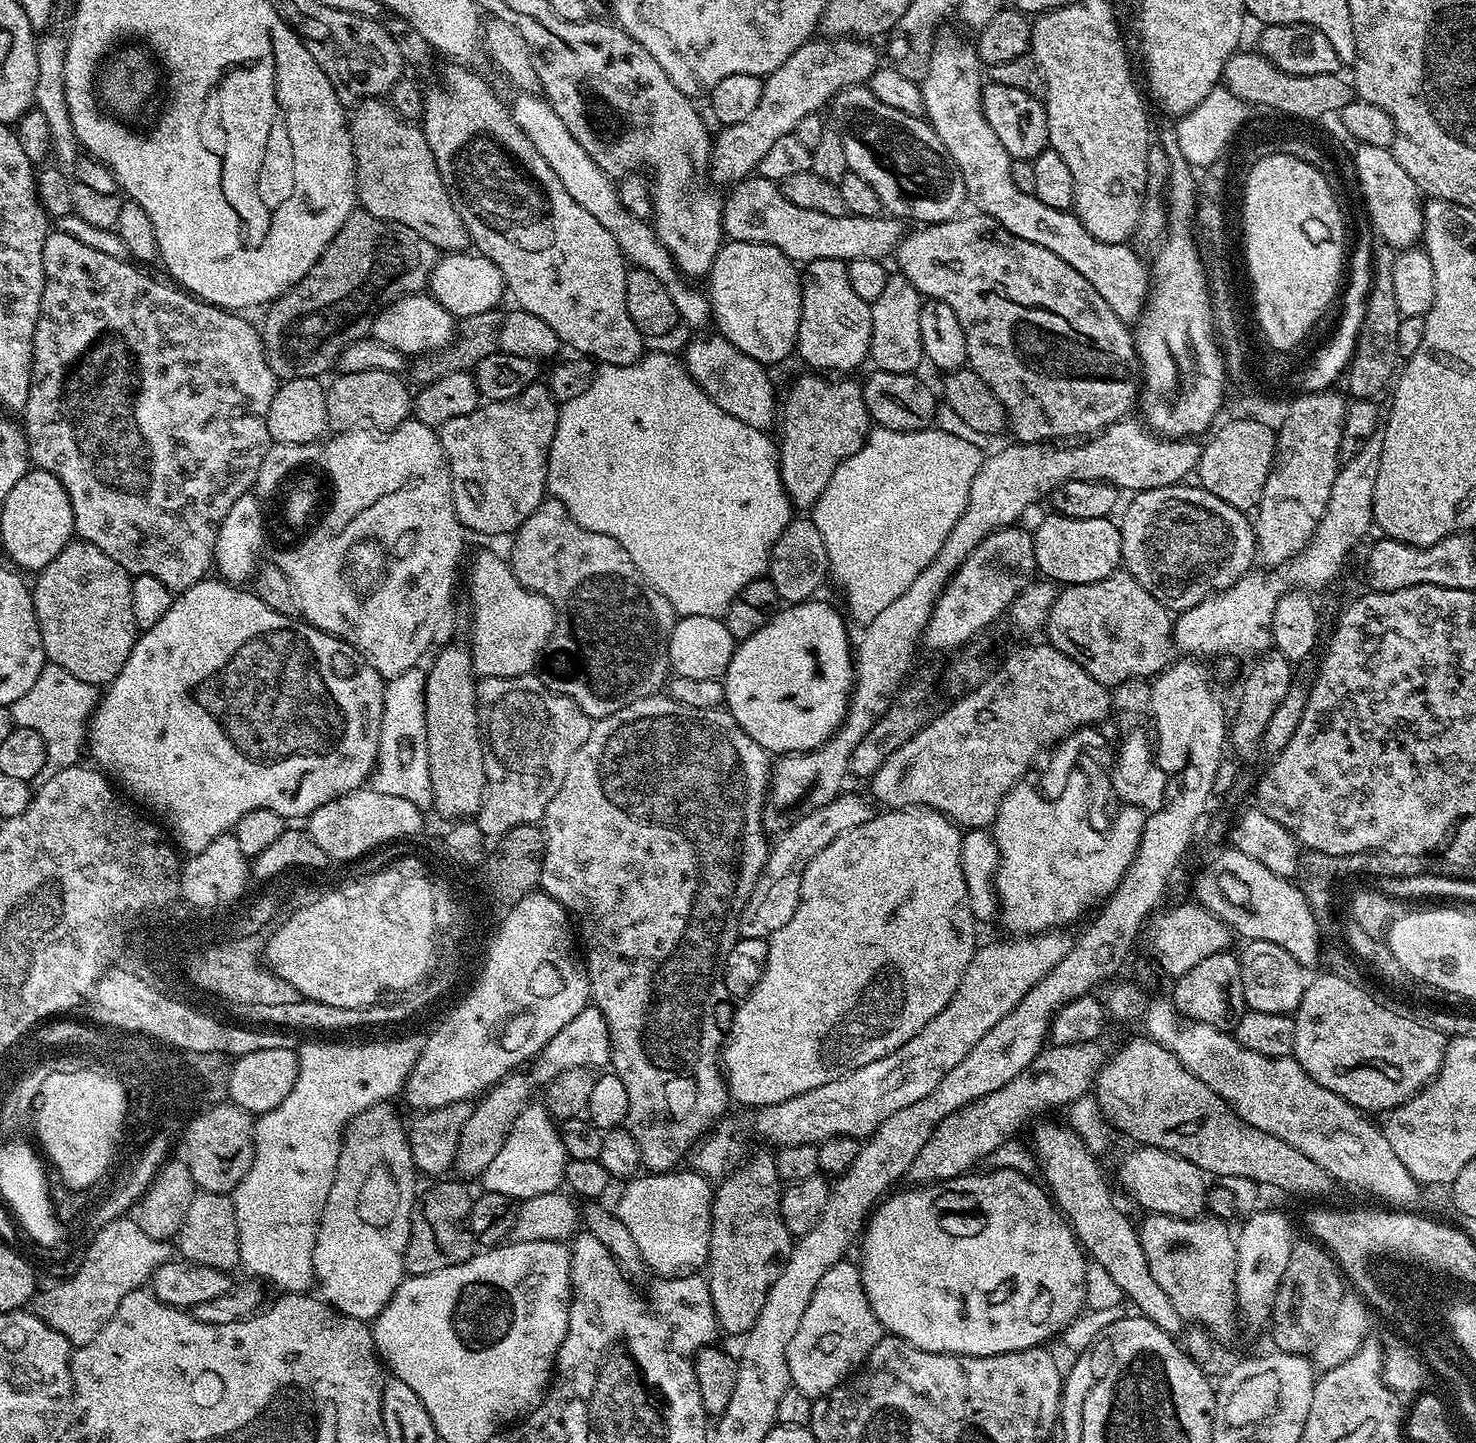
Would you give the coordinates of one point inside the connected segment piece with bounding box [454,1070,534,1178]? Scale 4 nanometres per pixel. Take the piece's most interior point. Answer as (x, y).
(494, 1113)

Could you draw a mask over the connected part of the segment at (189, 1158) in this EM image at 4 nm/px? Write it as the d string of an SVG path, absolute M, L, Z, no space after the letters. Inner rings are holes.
M221 1102L200 1112L187 1123L182 1134L186 1152L184 1153L184 1159L190 1166L190 1172L201 1191L228 1194L245 1177L246 1172L253 1164L255 1121L255 1117L250 1112L237 1104Z

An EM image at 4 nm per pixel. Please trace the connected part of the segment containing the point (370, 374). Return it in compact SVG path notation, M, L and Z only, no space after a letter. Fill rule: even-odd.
M366 370L362 374L340 374L337 380L327 385L326 414L328 415L328 428L333 433L352 432L356 428L367 428L377 432L390 432L405 420L409 419L410 409L414 399L413 393L408 393L408 388L394 372L382 370Z

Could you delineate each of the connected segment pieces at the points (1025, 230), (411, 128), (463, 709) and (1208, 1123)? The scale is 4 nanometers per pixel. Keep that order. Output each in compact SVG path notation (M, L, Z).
M937 35L932 50L932 57L929 62L929 69L926 70L926 76L919 83L922 102L924 103L924 116L938 138L942 138L942 146L954 158L958 170L962 174L964 183L964 195L969 205L973 204L977 213L994 218L994 222L1001 224L1010 234L1018 238L1026 238L1026 242L1034 242L1034 246L1042 246L1050 250L1050 254L1058 254L1062 262L1069 266L1074 266L1098 294L1102 294L1102 299L1106 301L1106 306L1118 314L1118 318L1125 322L1135 322L1139 320L1141 312L1144 311L1145 303L1150 295L1150 268L1147 263L1140 261L1141 253L1135 247L1127 243L1110 244L1096 240L1086 226L1076 216L1075 211L1054 210L1054 206L1046 206L1037 196L1022 194L1018 186L1014 186L1014 178L1010 178L1010 166L1012 165L1012 155L998 142L998 134L990 130L990 122L986 122L986 114L982 110L982 94L986 83L985 77L980 77L982 65L980 56L976 52L975 43L963 40L960 36Z
M380 98L361 100L353 108L356 109L353 112L351 109L348 133L352 136L352 153L356 159L356 198L359 207L374 214L378 220L389 220L414 230L418 238L426 238L426 242L433 244L441 253L465 251L470 244L468 231L450 198L448 187L438 174L438 166L434 162L434 154L430 154L423 127L403 120L391 104Z
M448 644L426 672L426 746L432 787L432 808L448 822L475 817L484 801L486 770L484 738L480 731L480 710L476 699L478 677L472 671L469 645Z
M1139 1038L1132 1040L1129 1044L1124 1044L1120 1052L1116 1052L1107 1057L1106 1063L1096 1075L1094 1085L1094 1097L1100 1104L1104 1119L1115 1129L1117 1133L1125 1132L1130 1139L1136 1140L1137 1145L1166 1150L1170 1154L1178 1154L1186 1158L1186 1162L1194 1162L1201 1173L1208 1172L1213 1178L1226 1175L1235 1177L1250 1178L1254 1182L1269 1183L1271 1185L1282 1186L1292 1198L1298 1196L1313 1196L1313 1201L1324 1202L1328 1195L1335 1188L1338 1188L1337 1181L1333 1180L1318 1162L1312 1162L1302 1154L1302 1150L1296 1150L1282 1138L1274 1134L1266 1134L1266 1130L1258 1130L1250 1126L1241 1116L1234 1111L1206 1082L1194 1078L1190 1070L1178 1062L1170 1050L1158 1046L1152 1040Z

